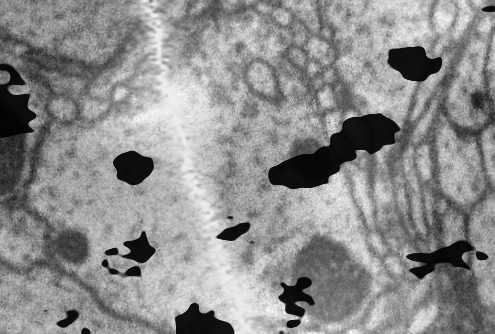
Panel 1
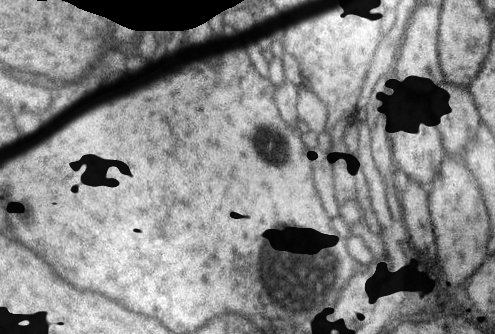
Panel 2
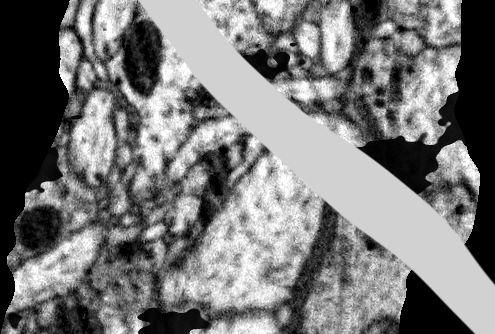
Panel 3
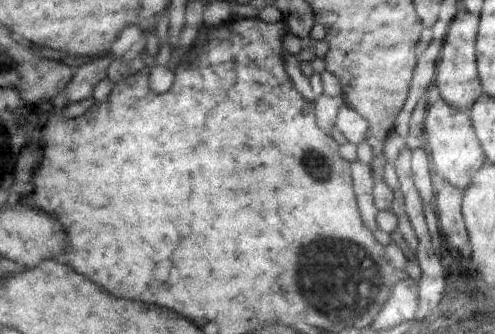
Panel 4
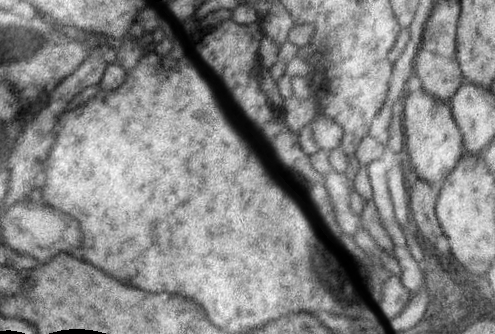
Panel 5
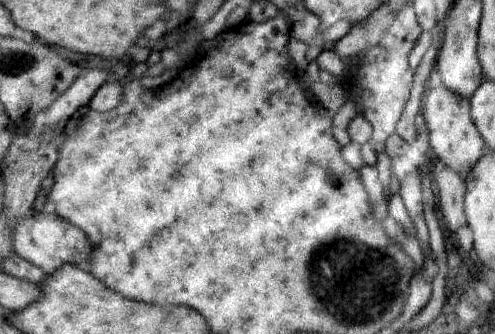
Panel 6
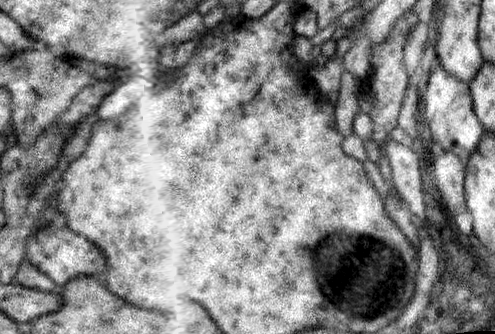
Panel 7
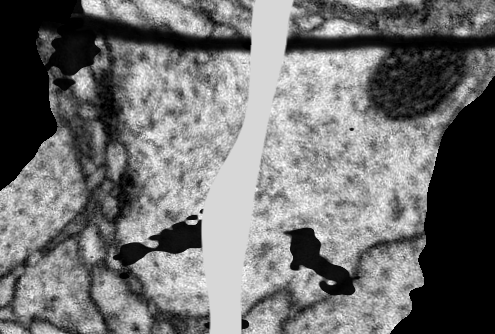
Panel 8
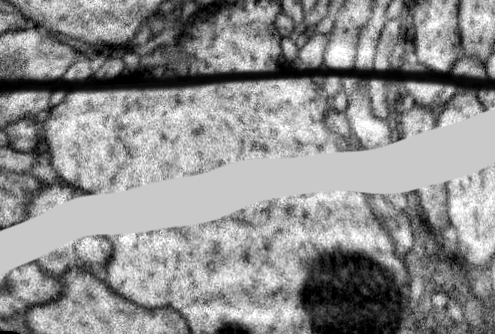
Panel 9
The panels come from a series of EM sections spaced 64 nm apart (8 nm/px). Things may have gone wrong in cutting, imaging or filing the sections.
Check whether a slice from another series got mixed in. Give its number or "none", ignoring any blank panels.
3

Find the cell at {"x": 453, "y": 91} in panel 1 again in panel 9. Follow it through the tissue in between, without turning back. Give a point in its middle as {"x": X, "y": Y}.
{"x": 437, "y": 40}

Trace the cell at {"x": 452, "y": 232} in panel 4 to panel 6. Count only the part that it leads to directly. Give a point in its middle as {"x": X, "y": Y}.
{"x": 450, "y": 187}

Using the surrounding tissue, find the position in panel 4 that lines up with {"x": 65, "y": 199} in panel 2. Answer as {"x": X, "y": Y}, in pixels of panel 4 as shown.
{"x": 107, "y": 221}

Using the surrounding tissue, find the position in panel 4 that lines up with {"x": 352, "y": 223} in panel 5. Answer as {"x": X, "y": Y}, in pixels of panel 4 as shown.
{"x": 379, "y": 216}

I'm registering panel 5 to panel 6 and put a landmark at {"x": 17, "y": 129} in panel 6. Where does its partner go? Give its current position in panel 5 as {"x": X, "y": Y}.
{"x": 21, "y": 118}

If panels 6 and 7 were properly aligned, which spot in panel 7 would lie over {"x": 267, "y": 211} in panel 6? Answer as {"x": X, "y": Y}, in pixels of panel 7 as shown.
{"x": 266, "y": 202}

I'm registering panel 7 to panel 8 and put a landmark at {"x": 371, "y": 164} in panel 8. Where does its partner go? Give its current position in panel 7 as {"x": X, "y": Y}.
{"x": 271, "y": 271}

